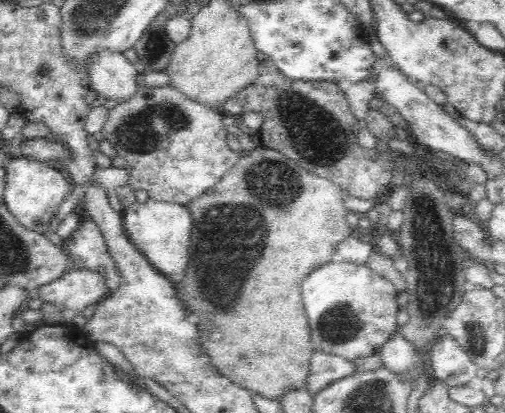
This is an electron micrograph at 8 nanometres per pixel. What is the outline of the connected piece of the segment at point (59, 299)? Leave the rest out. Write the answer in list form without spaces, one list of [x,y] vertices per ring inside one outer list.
[[[87,269],[66,272],[38,290],[42,304],[54,304],[61,312],[75,310],[83,314],[105,299],[105,292],[105,276]]]

